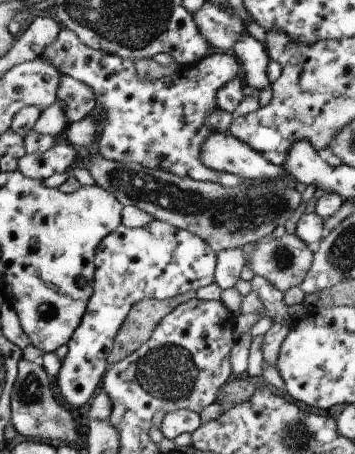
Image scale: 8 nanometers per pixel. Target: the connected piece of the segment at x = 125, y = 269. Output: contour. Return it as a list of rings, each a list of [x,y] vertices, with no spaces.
[[[159,219],[146,227],[128,227],[121,223],[119,228],[106,236],[96,254],[97,270],[93,279],[93,296],[88,302],[85,316],[77,327],[76,333],[66,344],[68,353],[59,374],[55,377],[60,394],[66,402],[75,408],[81,408],[95,396],[97,388],[101,387],[105,373],[108,371],[108,358],[114,349],[116,336],[135,304],[143,299],[172,299],[186,292],[199,290],[207,284],[213,284],[216,282],[217,265],[218,254],[203,238]]]

